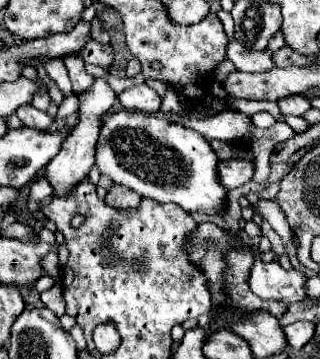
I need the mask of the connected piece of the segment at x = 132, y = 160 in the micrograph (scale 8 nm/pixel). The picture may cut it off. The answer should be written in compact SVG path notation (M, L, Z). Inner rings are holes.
M119 111L105 117L97 141L95 165L113 183L123 185L145 199L175 203L187 213L219 215L225 209L227 189L217 175L219 159L211 145L193 129L167 123L147 113Z

